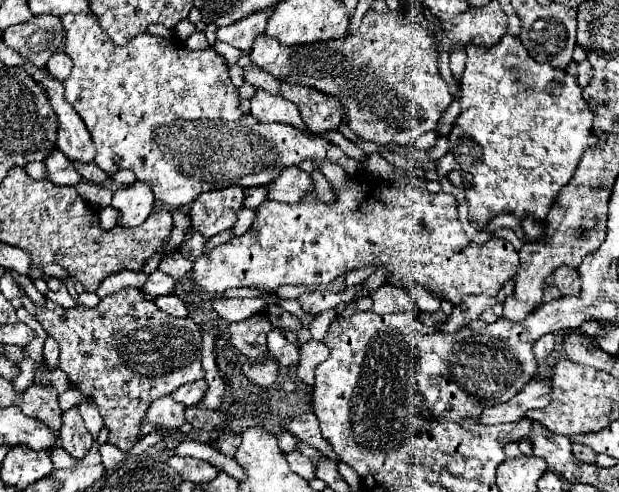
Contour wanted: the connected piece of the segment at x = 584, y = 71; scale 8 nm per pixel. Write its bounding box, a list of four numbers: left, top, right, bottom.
[565,60,591,88]

